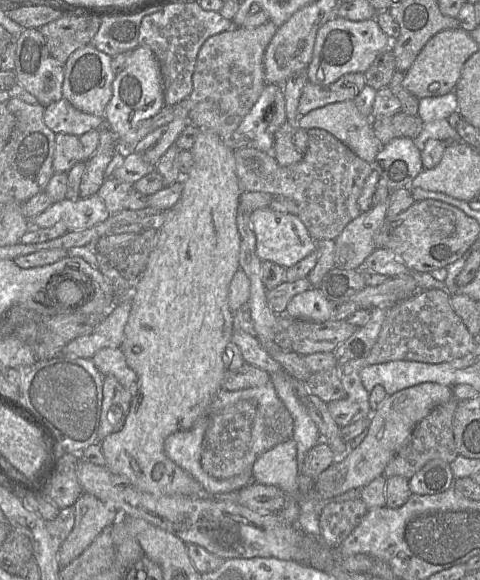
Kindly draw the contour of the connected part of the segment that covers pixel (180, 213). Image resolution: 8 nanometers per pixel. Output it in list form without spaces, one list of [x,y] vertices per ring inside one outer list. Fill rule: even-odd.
[[[201,130],[190,150],[190,153],[193,157],[193,165],[190,172],[181,178],[183,181],[182,195],[179,201],[170,210],[168,210],[166,221],[162,227],[157,230],[157,243],[148,258],[145,269],[139,278],[133,283],[133,291],[130,294],[132,307],[125,327],[121,349],[128,366],[139,378],[139,389],[131,401],[123,428],[120,431],[112,433],[104,438],[104,440],[100,443],[100,446],[106,459],[105,466],[107,466],[112,472],[125,476],[132,484],[143,491],[154,495],[184,495],[197,498],[214,497],[219,500],[238,503],[261,514],[278,513],[288,504],[290,496],[277,486],[264,485],[252,481],[249,485],[237,491],[211,495],[206,492],[201,483],[199,483],[190,473],[175,464],[167,456],[164,449],[165,440],[169,435],[177,431],[184,431],[192,428],[198,419],[207,415],[209,412],[209,406],[213,398],[222,389],[221,383],[226,372],[226,368],[222,360],[222,354],[227,344],[231,342],[233,332],[236,329],[234,314],[229,306],[229,286],[233,276],[240,269],[239,252],[241,240],[237,228],[237,215],[240,195],[245,191],[241,189],[238,180],[234,150],[227,147],[216,133],[209,130]]]

